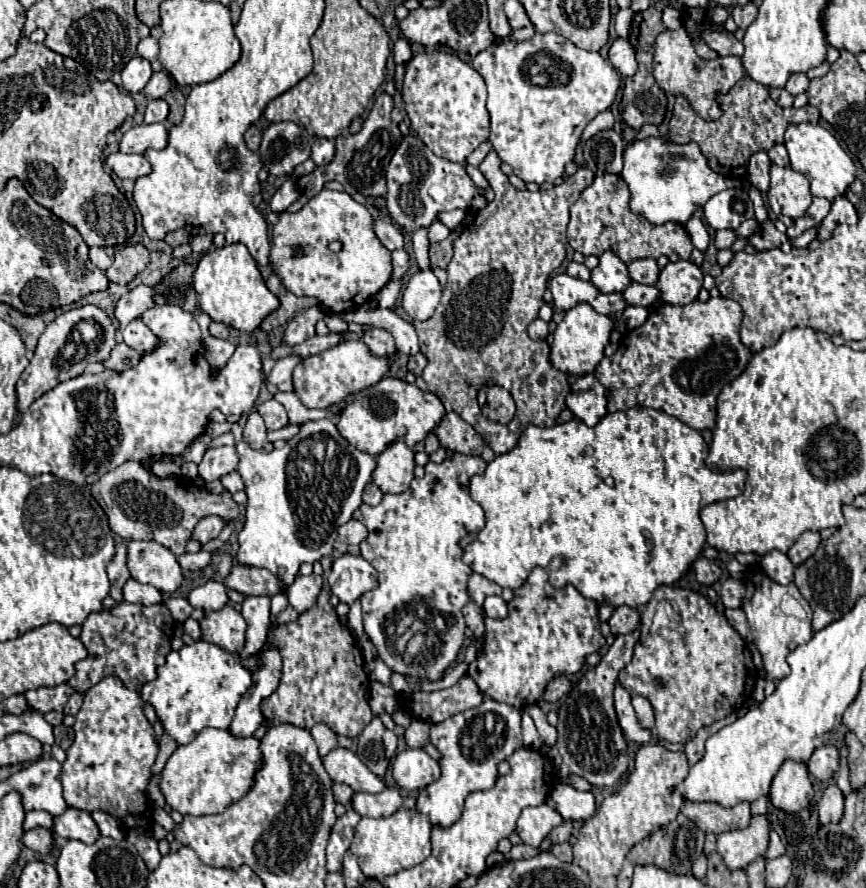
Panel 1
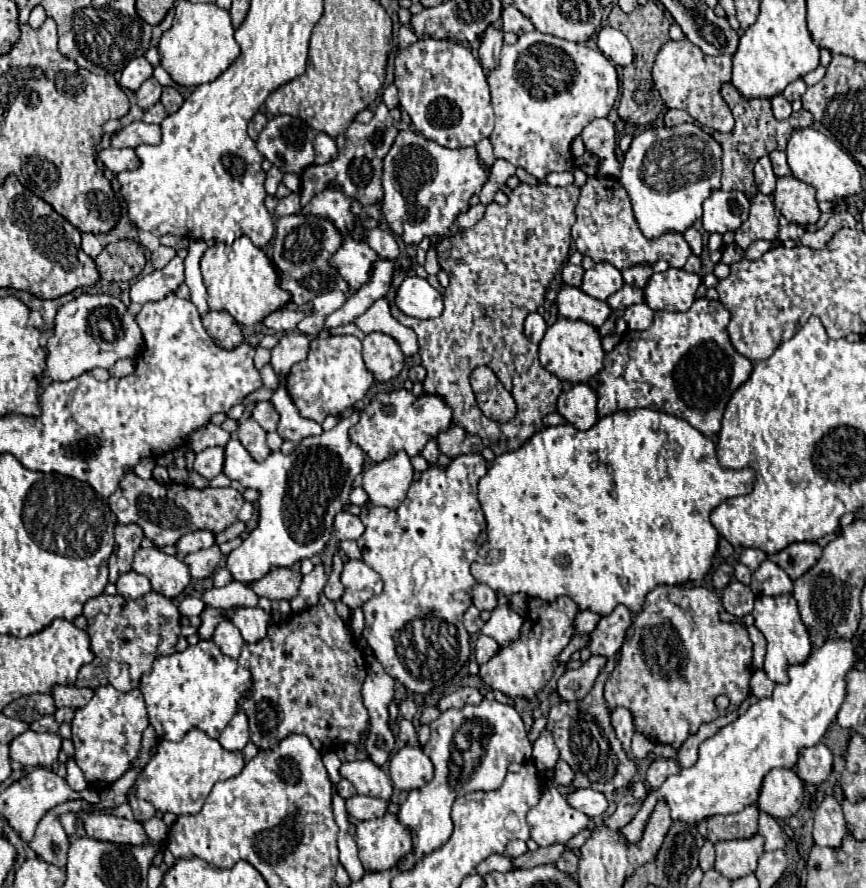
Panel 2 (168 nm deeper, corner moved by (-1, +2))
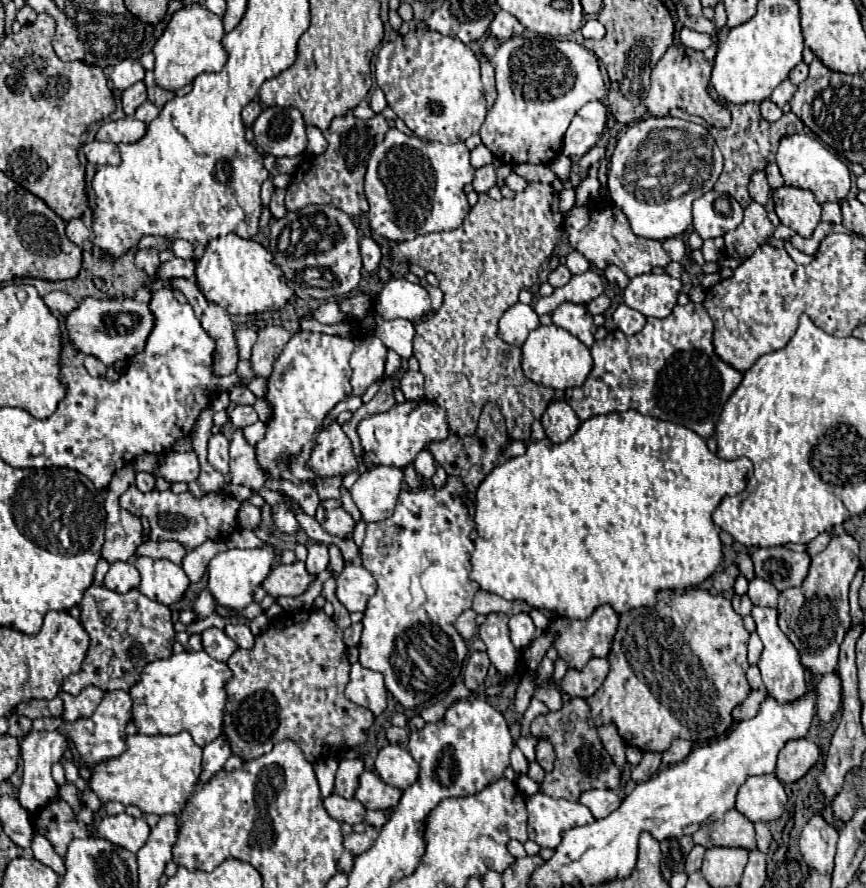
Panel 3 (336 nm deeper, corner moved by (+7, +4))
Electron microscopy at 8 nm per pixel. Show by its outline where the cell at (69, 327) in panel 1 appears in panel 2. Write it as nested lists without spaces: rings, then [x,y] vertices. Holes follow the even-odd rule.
[[[81,294],[59,308],[53,336],[47,340],[47,364],[37,380],[67,382],[93,368],[111,368],[121,358],[137,358],[143,350],[143,336],[125,304],[109,294]]]

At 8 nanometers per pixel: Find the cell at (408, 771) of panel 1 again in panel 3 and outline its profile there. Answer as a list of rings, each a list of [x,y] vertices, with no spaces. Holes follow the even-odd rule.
[[[389,744],[379,750],[375,758],[375,768],[385,784],[401,788],[401,790],[411,786],[419,776],[419,766],[411,758],[409,750],[397,744]]]

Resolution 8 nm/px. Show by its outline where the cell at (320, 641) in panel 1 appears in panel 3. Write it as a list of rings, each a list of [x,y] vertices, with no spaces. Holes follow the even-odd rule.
[[[323,610],[283,612],[263,634],[255,638],[255,646],[251,650],[237,648],[227,660],[233,676],[225,684],[227,708],[221,730],[231,752],[243,760],[253,760],[267,754],[277,742],[291,740],[303,750],[305,760],[315,764],[325,752],[341,752],[365,744],[375,716],[369,708],[353,704],[343,694],[351,668],[345,650],[343,632]]]

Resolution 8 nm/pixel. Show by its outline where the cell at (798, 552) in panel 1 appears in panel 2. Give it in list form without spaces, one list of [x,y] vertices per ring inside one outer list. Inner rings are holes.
[[[795,542],[787,546],[783,552],[777,552],[775,556],[769,558],[775,560],[791,576],[791,580],[795,580],[803,572],[807,572],[807,568],[811,568],[815,560],[819,560],[819,556],[821,546],[817,542]]]

